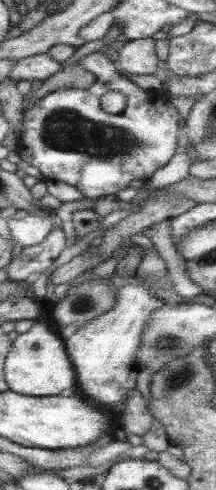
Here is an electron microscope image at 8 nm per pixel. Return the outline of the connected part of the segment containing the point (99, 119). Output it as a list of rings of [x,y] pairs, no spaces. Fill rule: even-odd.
[[[96,51],[79,58],[76,64],[90,72],[94,81],[87,88],[63,88],[49,92],[33,107],[27,108],[23,113],[22,129],[17,138],[16,154],[21,160],[37,168],[44,180],[57,180],[75,186],[84,198],[93,201],[99,196],[116,194],[132,180],[145,182],[155,170],[167,164],[176,147],[180,130],[177,125],[179,116],[169,99],[158,93],[144,91],[127,77],[119,75],[116,64],[105,55]],[[109,91],[123,95],[125,106],[121,114],[105,114],[101,110],[101,96]]]

